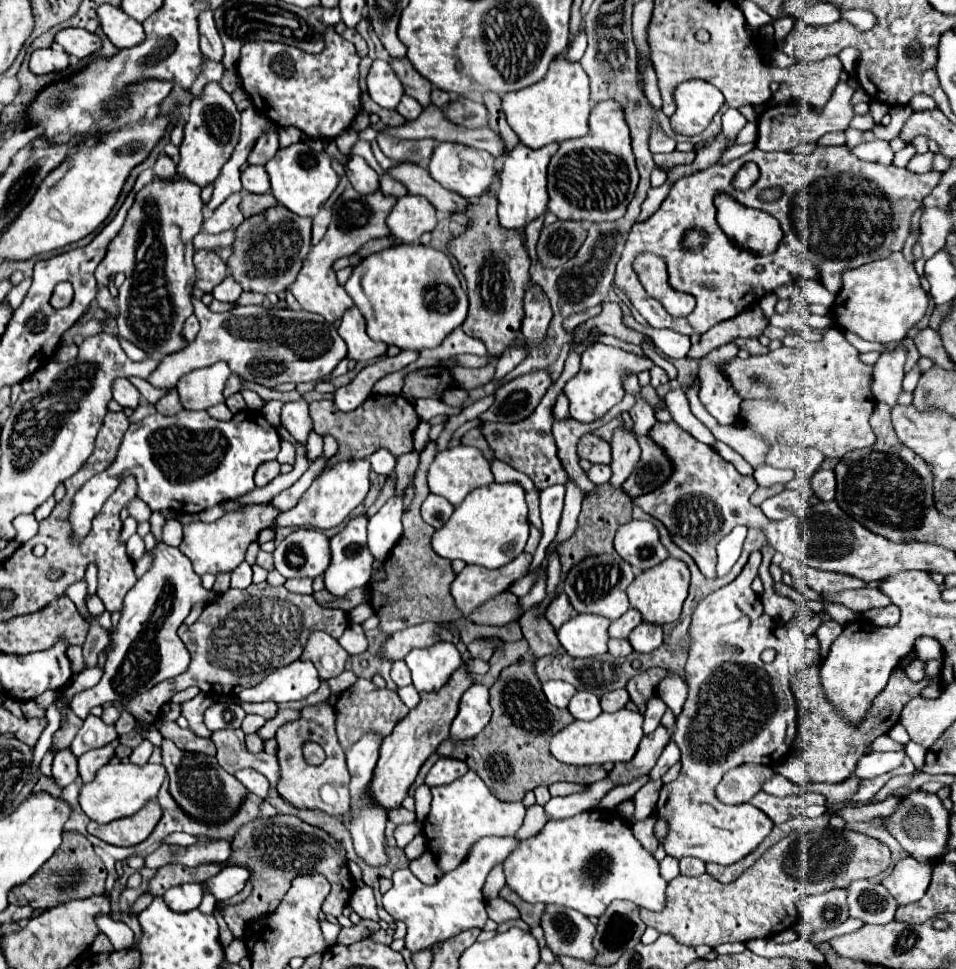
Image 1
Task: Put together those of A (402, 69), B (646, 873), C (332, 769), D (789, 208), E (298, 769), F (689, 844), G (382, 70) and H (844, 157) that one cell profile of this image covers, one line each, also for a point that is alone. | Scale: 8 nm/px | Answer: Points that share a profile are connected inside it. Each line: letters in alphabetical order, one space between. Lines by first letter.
A
B
C E
D H
F
G

